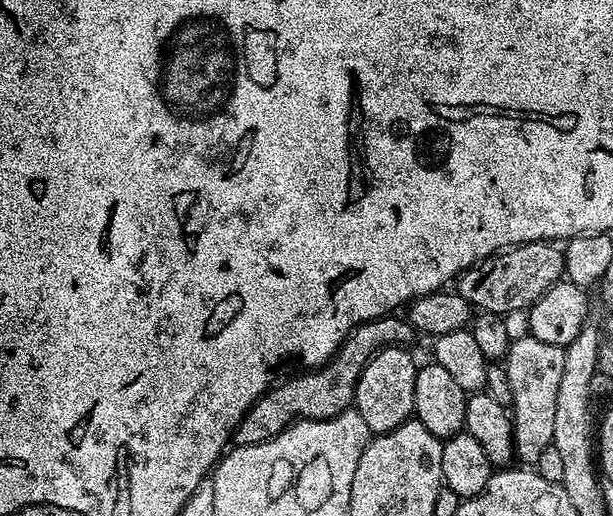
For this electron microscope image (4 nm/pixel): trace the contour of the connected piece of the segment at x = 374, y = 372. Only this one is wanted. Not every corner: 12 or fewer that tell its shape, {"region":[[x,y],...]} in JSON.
{"region":[[406,346],[366,363],[353,407],[371,434],[411,419],[419,365]]}

